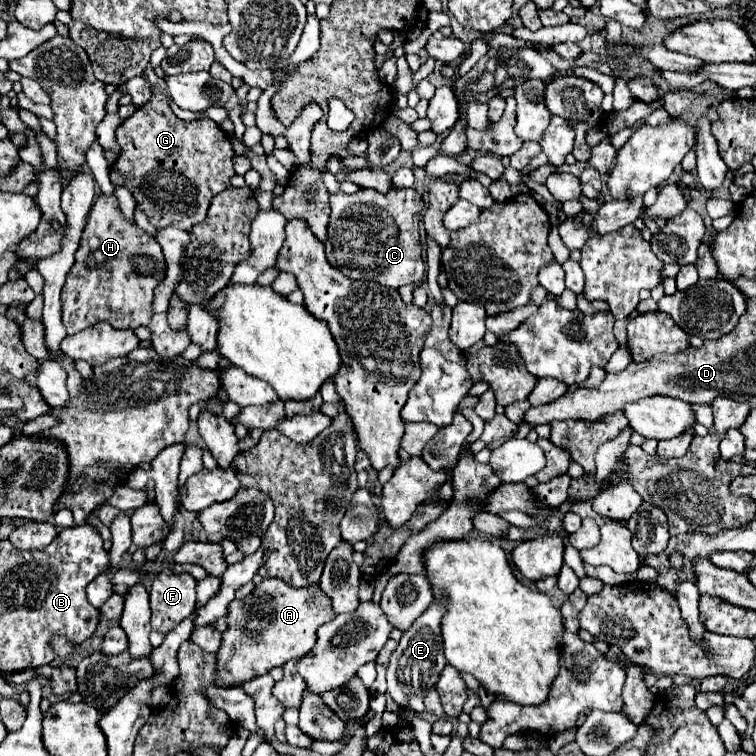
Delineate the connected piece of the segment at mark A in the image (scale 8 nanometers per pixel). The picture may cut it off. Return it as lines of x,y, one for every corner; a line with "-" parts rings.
262,579
260,585
244,599
234,599
228,611
228,631
222,633
216,683
222,687
242,685
244,681
268,673
290,659
298,659
316,643
318,627
336,617
332,601
324,597
320,585
294,589
284,581

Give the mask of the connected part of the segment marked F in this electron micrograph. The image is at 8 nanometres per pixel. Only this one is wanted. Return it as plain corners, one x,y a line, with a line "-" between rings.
166,567
156,575
150,587
152,629
170,633
184,617
190,617
196,605
196,579
190,573
176,573

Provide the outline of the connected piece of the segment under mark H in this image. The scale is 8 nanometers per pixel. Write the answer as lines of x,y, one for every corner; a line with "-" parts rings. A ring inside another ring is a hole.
100,195
84,227
76,263
62,287
62,321
68,335
80,333
100,321
108,321
116,329
148,325
154,315
154,289
164,273
166,261
158,241
122,217
114,195

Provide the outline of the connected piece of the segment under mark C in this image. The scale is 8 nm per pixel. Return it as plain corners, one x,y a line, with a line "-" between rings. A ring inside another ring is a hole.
360,189
352,195
330,197
330,225
326,239
326,257
350,279
380,275
380,283
392,289
410,285
420,287
426,277
422,259
422,243
418,219
424,209
422,195
414,189
396,189
378,193
376,189

